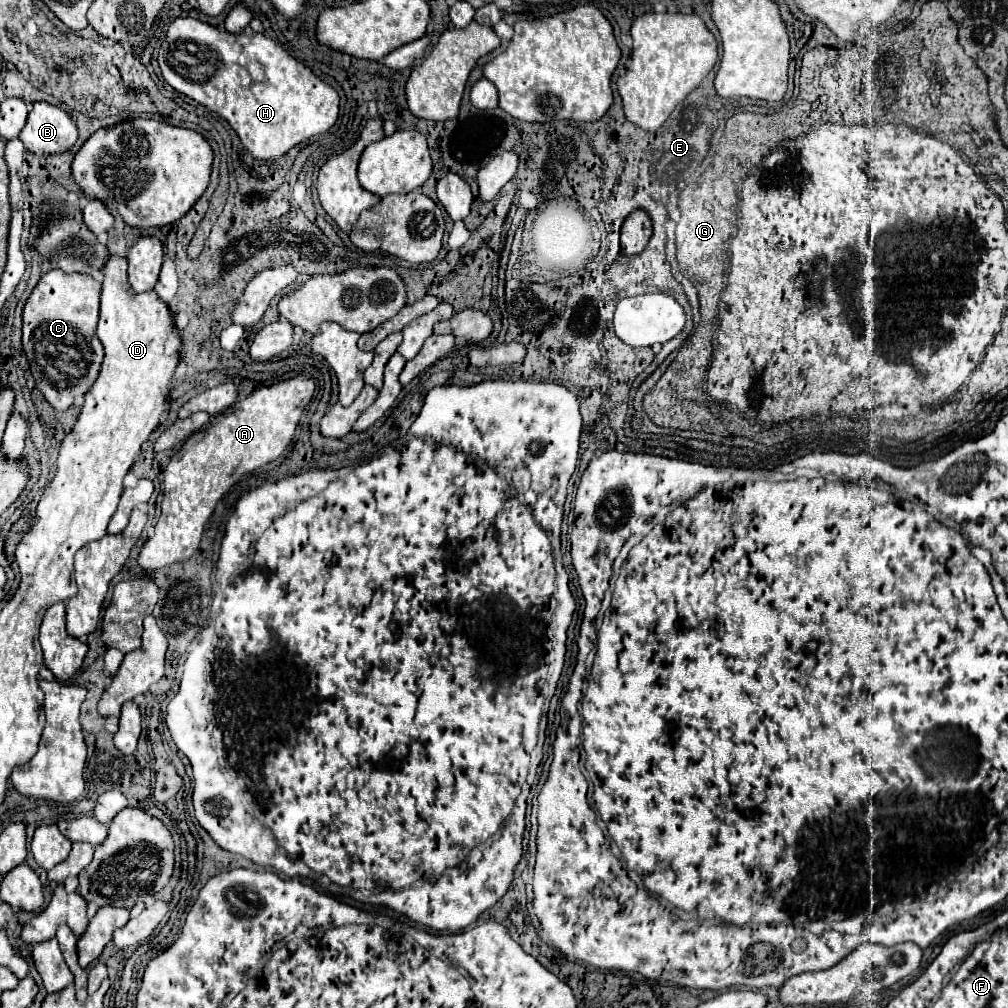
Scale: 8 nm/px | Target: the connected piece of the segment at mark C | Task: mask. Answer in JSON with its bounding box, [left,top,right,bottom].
[23,269,103,411]

